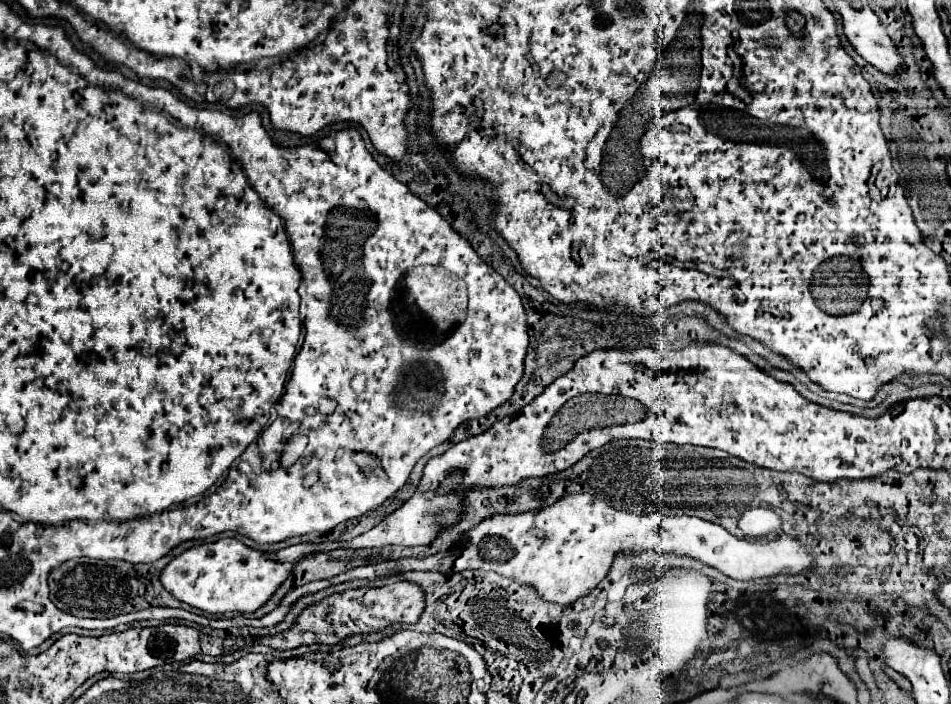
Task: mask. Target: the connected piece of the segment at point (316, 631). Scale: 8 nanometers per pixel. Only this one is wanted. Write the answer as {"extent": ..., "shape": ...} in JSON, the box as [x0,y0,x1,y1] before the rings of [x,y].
{"extent":[279,581,423,649],"shape":[[[399,581],[385,587],[359,587],[347,589],[343,593],[329,595],[327,599],[313,603],[303,609],[303,613],[295,619],[289,631],[283,631],[279,649],[295,649],[299,645],[327,643],[337,645],[341,639],[353,633],[371,633],[379,631],[391,623],[417,623],[423,613],[423,591],[415,583]]]}

